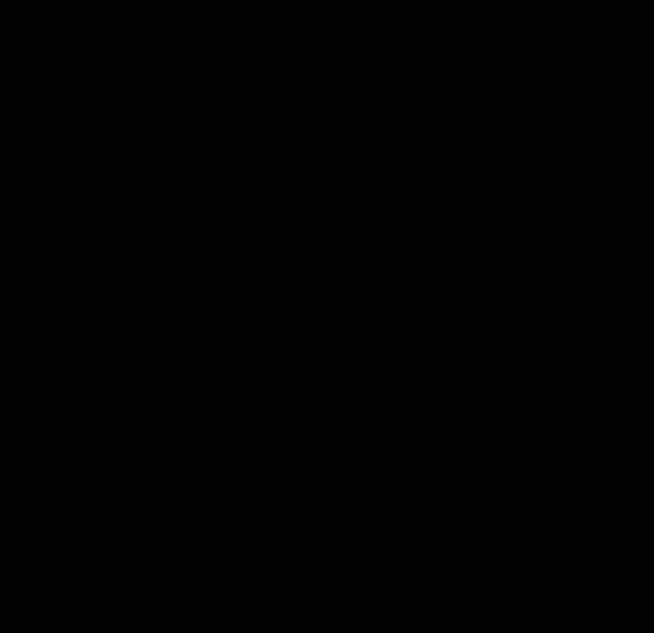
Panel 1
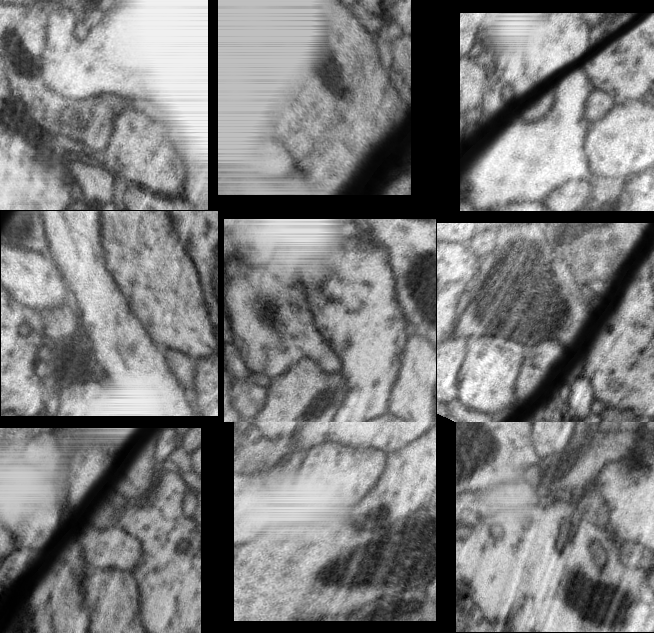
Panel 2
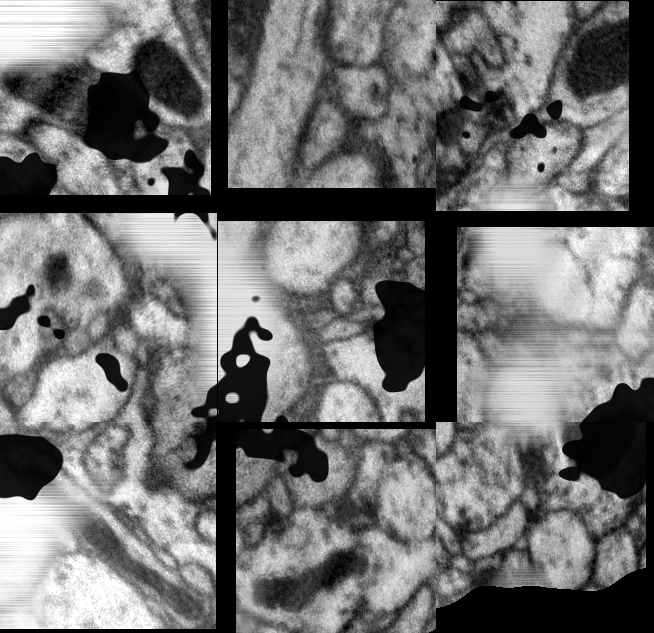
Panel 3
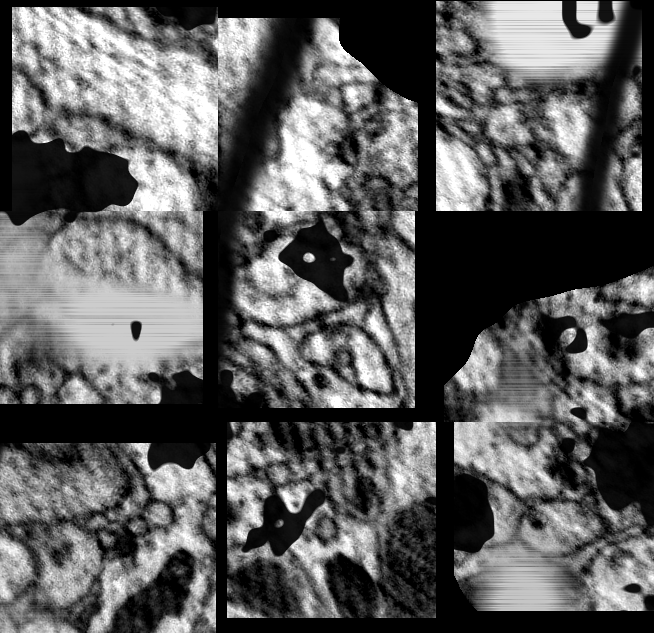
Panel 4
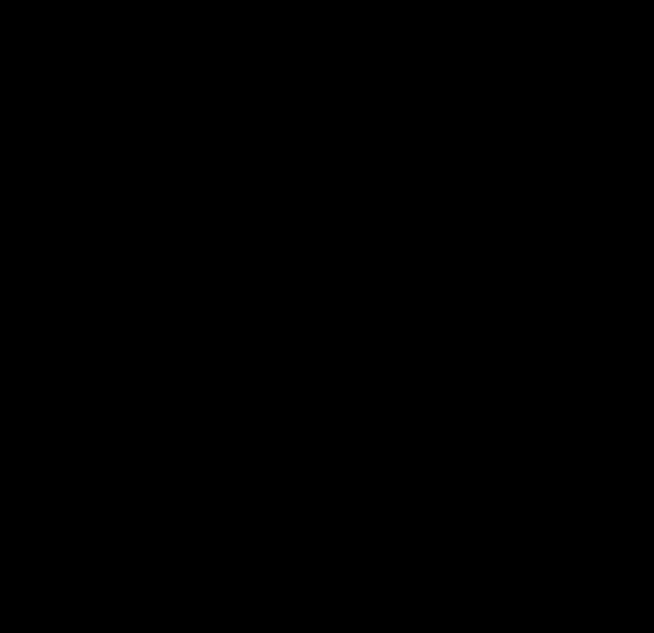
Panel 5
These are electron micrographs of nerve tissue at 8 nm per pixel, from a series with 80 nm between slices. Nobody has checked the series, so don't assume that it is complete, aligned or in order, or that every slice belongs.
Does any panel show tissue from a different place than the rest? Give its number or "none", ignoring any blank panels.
none

